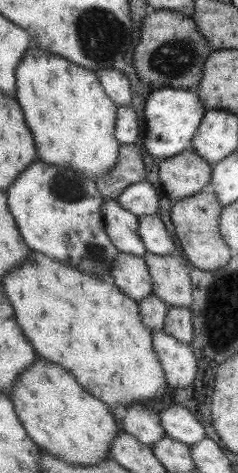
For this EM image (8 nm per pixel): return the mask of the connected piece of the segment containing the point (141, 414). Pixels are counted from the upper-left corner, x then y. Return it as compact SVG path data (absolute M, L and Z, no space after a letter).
M135 404L126 407L121 418L121 429L149 447L165 436L158 412Z

